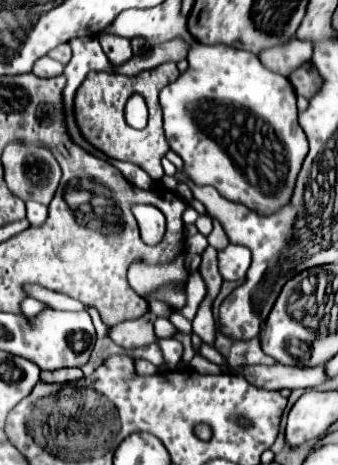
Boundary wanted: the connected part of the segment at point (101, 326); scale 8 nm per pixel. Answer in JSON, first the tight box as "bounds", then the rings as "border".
{"bounds":[89,309,111,339],"border":[[[89,309],[89,315],[93,317],[93,325],[97,329],[97,339],[107,339],[109,337],[109,331],[111,331],[111,325],[103,323],[101,317],[99,317],[99,313],[95,309]]]}

